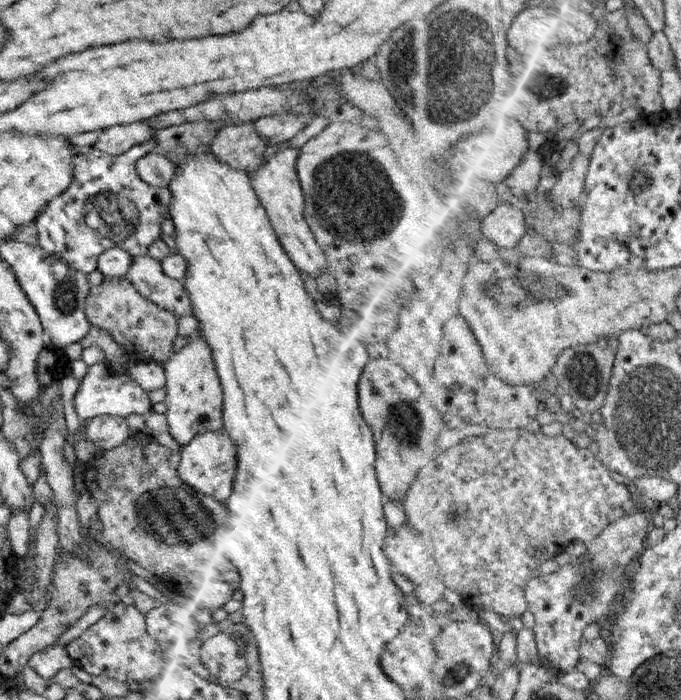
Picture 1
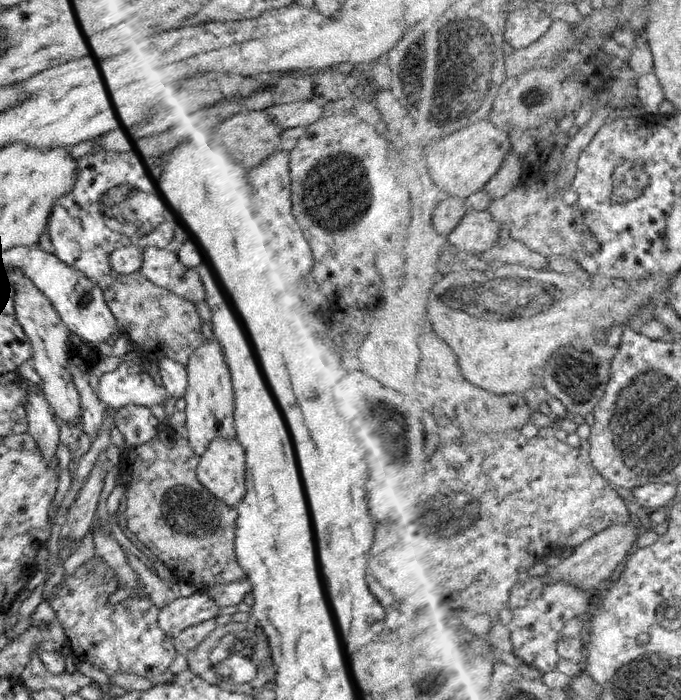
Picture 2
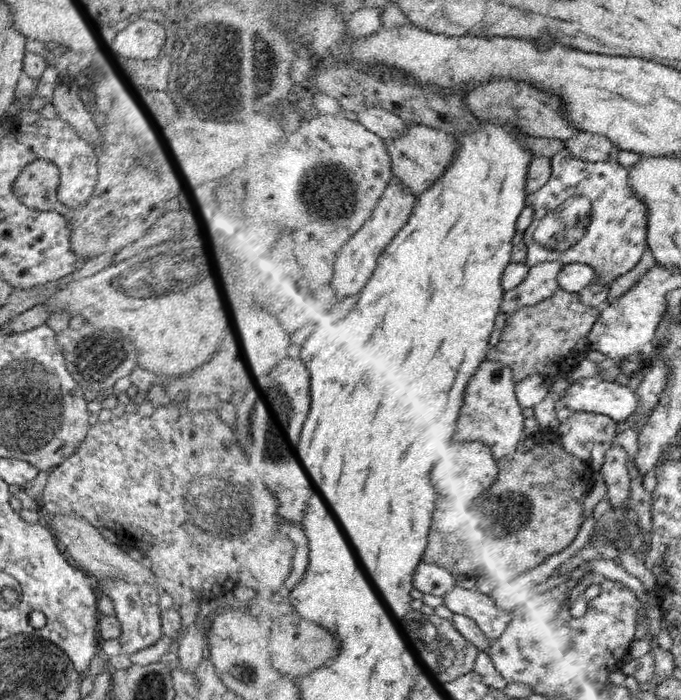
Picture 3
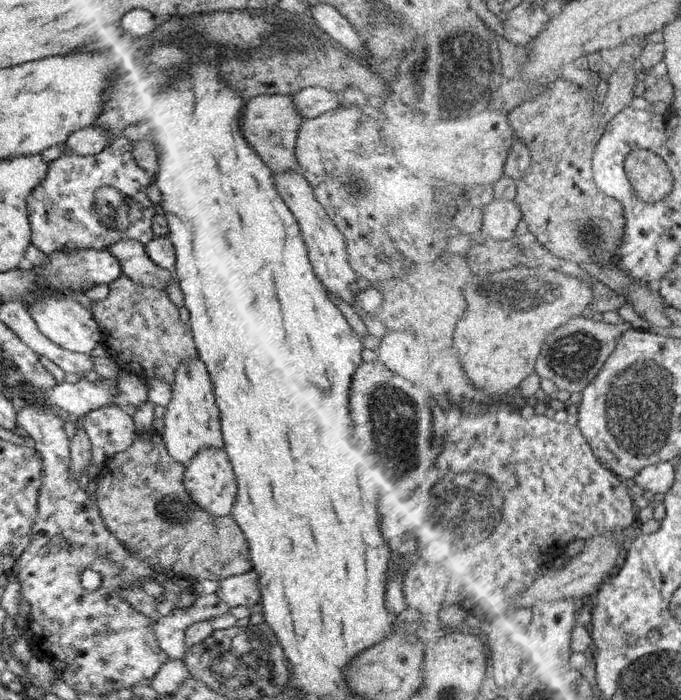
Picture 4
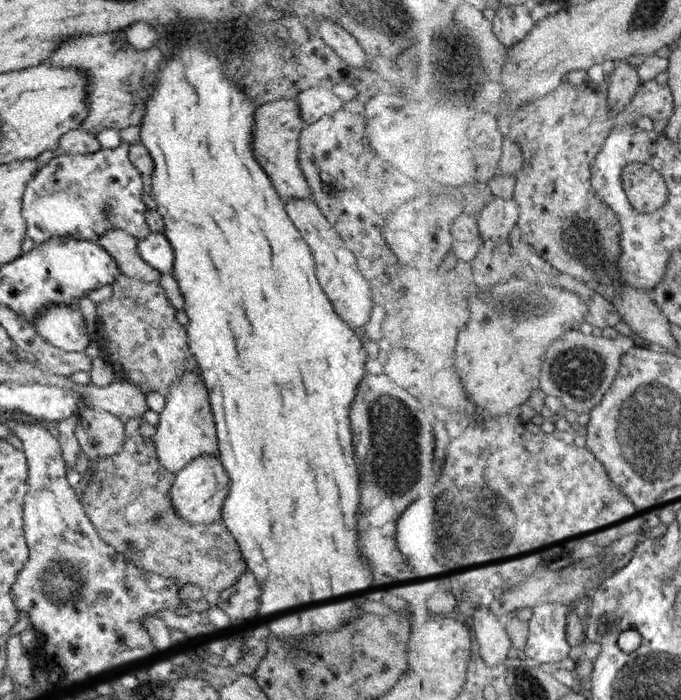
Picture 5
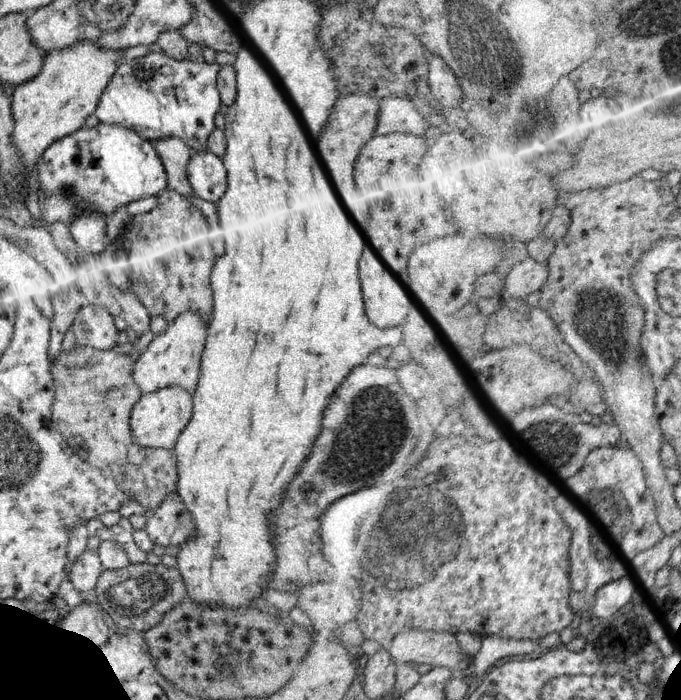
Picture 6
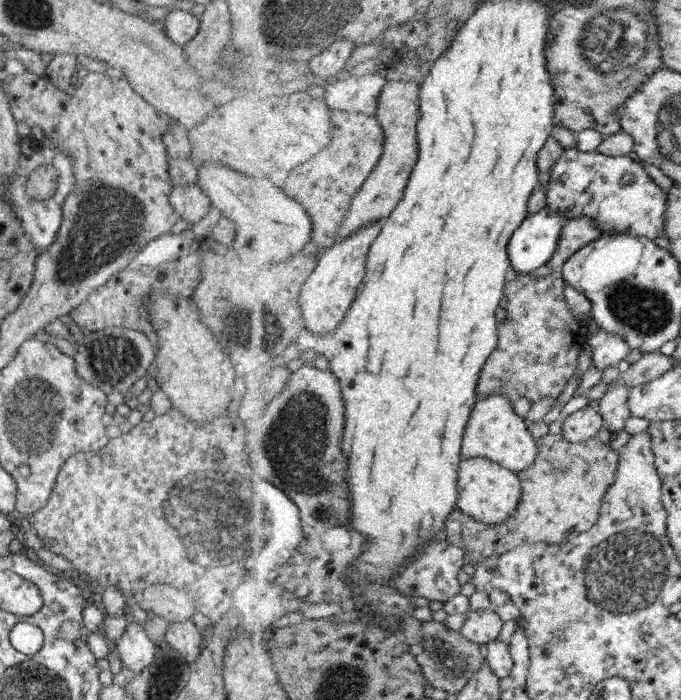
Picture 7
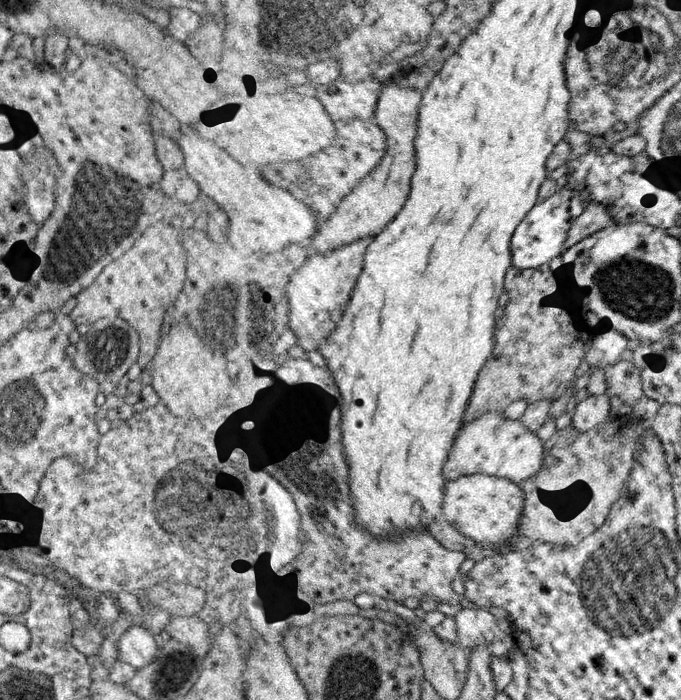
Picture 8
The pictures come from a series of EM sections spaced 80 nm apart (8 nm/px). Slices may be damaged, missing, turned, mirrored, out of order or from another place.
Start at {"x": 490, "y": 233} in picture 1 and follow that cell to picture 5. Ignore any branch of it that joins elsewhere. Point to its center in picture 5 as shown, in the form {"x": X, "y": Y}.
{"x": 500, "y": 219}

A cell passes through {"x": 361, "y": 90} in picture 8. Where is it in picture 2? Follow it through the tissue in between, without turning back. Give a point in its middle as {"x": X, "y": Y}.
{"x": 287, "y": 116}

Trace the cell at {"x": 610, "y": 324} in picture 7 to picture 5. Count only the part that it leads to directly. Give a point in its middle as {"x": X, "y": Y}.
{"x": 60, "y": 271}

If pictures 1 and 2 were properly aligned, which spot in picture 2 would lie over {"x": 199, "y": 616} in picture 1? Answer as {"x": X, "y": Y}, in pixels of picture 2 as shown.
{"x": 209, "y": 621}

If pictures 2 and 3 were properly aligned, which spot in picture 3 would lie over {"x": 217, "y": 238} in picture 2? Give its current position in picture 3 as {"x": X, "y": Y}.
{"x": 452, "y": 253}

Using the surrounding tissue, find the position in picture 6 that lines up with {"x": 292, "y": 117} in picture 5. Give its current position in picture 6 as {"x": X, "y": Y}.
{"x": 364, "y": 124}

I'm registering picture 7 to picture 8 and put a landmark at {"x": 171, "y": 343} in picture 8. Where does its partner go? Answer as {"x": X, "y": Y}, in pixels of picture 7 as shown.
{"x": 183, "y": 353}

